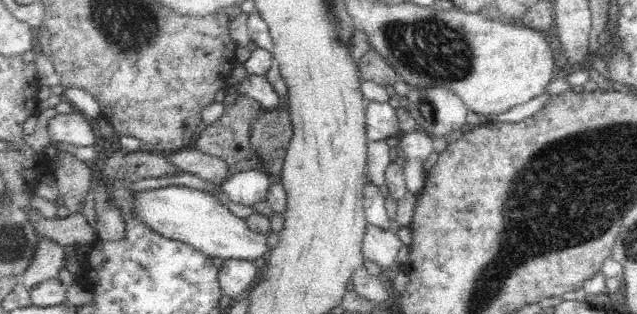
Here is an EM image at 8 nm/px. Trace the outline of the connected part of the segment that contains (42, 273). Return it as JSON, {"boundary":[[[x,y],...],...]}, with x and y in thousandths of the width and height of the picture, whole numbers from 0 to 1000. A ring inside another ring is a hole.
{"boundary":[[[63,755],[61,787],[52,831],[31,879],[31,901],[44,924],[52,924],[63,901],[91,882],[94,857],[100,854],[100,793],[97,783],[78,768],[78,758]]]}

